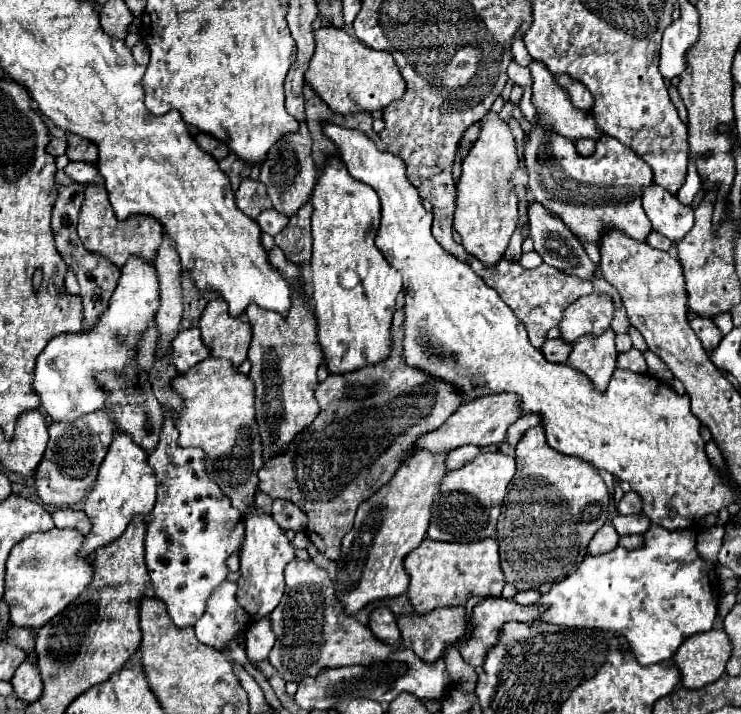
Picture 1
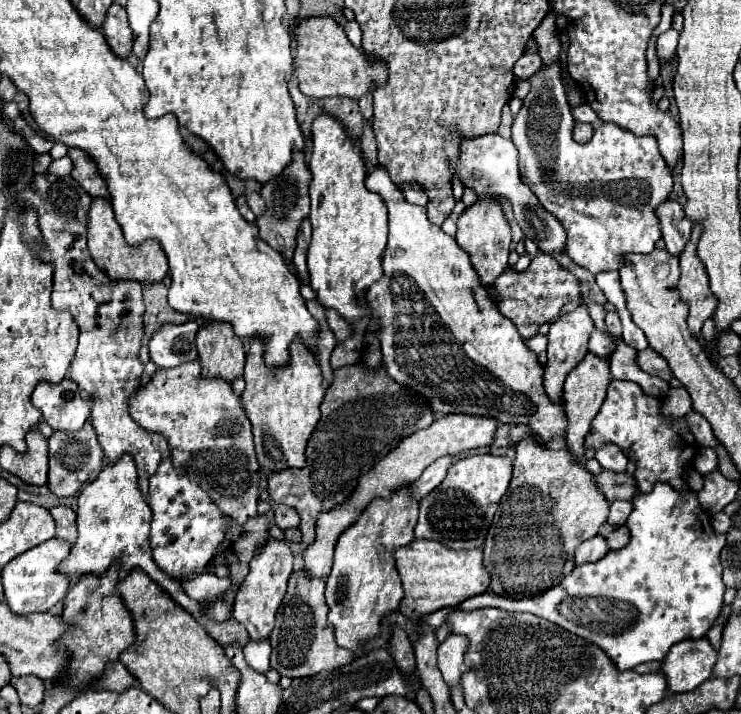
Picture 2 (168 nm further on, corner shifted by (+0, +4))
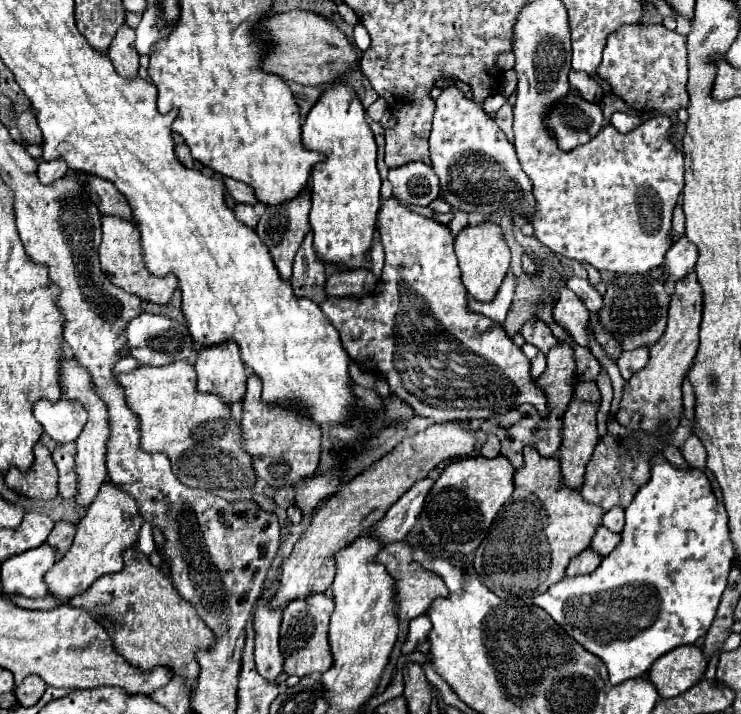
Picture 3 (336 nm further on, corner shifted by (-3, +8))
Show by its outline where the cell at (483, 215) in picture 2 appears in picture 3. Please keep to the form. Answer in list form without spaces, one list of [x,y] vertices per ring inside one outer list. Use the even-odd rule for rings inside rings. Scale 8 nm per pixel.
[[[484,222],[474,228],[468,226],[458,234],[454,248],[462,270],[462,284],[466,286],[470,298],[478,302],[492,302],[510,266],[510,250],[504,242],[500,226],[496,226],[494,222]]]

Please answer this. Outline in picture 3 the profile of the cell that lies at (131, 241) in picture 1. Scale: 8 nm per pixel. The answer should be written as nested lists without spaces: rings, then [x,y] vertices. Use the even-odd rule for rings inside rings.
[[[106,216],[102,218],[102,244],[100,244],[100,264],[102,264],[102,272],[106,276],[112,276],[110,282],[116,284],[118,288],[122,288],[124,292],[136,294],[140,296],[144,302],[152,302],[152,304],[160,304],[166,306],[178,286],[178,280],[174,276],[152,276],[148,272],[148,268],[144,266],[144,258],[142,258],[142,246],[140,246],[140,232],[134,224],[114,218],[114,216]]]

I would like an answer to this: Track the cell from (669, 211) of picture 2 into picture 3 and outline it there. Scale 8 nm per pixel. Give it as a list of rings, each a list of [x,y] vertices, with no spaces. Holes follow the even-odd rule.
[[[688,238],[676,240],[670,248],[670,252],[666,254],[664,264],[662,264],[664,276],[672,282],[682,280],[686,274],[690,274],[694,270],[696,258],[698,258],[696,246],[692,242],[688,242]]]

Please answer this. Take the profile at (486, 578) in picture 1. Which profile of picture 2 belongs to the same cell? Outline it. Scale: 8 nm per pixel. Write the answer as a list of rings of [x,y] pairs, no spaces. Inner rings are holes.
[[[413,540],[413,544],[395,550],[397,570],[403,582],[405,596],[399,610],[413,622],[439,608],[457,606],[469,596],[477,596],[489,590],[489,572],[483,564],[483,550],[451,550],[437,540]]]

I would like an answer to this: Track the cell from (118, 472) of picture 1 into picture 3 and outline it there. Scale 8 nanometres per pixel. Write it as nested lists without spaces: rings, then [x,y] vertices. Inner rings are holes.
[[[106,482],[90,504],[86,516],[80,520],[70,550],[44,576],[48,592],[56,600],[70,602],[74,596],[86,592],[88,586],[92,586],[100,576],[120,572],[122,550],[136,544],[142,524],[144,522],[136,516],[136,504],[132,504],[132,496],[122,496],[120,488],[112,488],[112,482]]]

